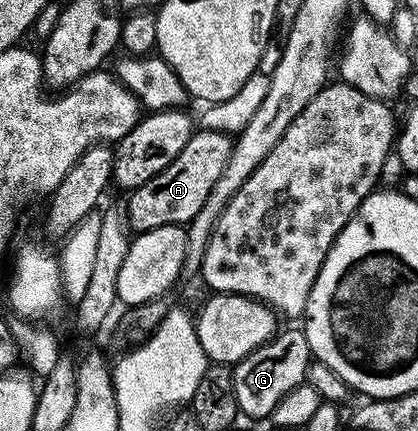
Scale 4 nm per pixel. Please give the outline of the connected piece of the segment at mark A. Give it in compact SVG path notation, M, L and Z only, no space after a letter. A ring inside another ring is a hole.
M197 129L192 138L186 140L186 148L178 152L175 160L162 168L158 176L146 180L146 184L127 195L127 225L139 232L163 226L184 226L192 222L206 203L214 184L222 176L227 161L230 160L233 143L233 135L224 134L221 130Z

